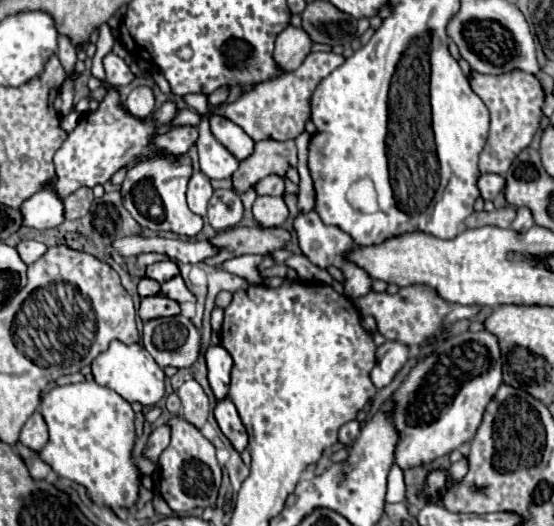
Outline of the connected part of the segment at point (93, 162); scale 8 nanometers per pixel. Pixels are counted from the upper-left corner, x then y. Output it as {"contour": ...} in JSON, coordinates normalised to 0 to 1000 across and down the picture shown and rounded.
{"contour":[[[195,169],[191,188],[181,196],[177,211],[170,215],[155,215],[141,241],[123,257],[123,264],[116,268],[116,276],[101,287],[97,295],[97,317],[101,317],[101,348],[97,348],[97,363],[108,375],[123,375],[126,367],[134,367],[144,356],[170,356],[177,348],[191,348],[199,344],[199,337],[224,314],[242,317],[253,302],[274,295],[274,287],[282,283],[300,283],[310,295],[325,295],[336,291],[357,264],[357,249],[354,241],[318,241],[300,257],[285,257],[282,264],[274,264],[274,249],[296,234],[303,234],[314,219],[318,219],[318,200],[314,192],[300,192],[285,211],[282,211],[282,226],[274,234],[260,234],[253,226],[245,226],[242,219],[235,219],[227,207],[217,203],[213,192],[213,177],[206,169]]]}

